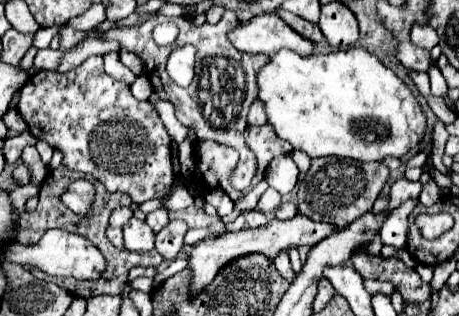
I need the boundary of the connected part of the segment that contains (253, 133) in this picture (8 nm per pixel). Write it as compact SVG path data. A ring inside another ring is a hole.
M269 124L249 126L245 130L245 142L247 142L247 146L253 150L253 154L257 158L257 174L255 174L253 182L251 182L251 188L265 178L265 168L269 166L269 162L275 156L291 152L291 146L287 142L283 142L281 138L277 138L275 130Z

